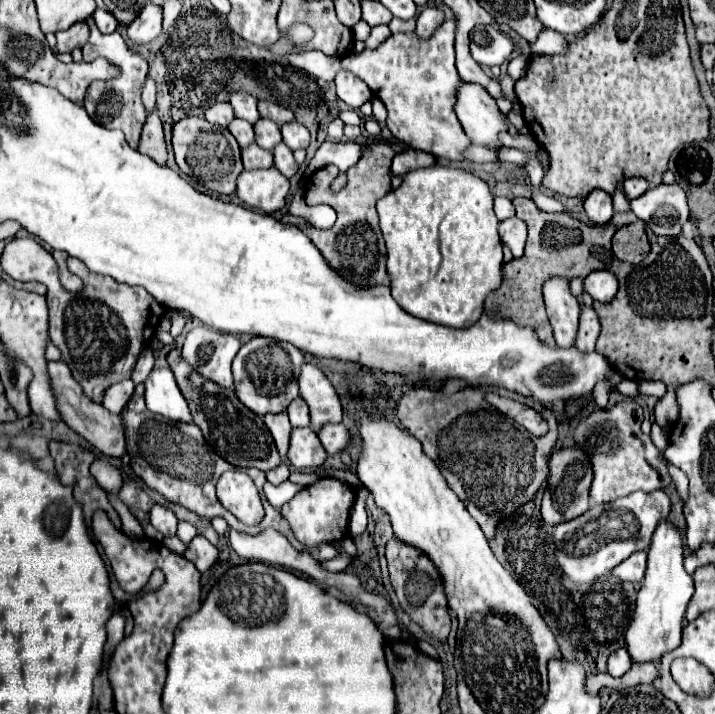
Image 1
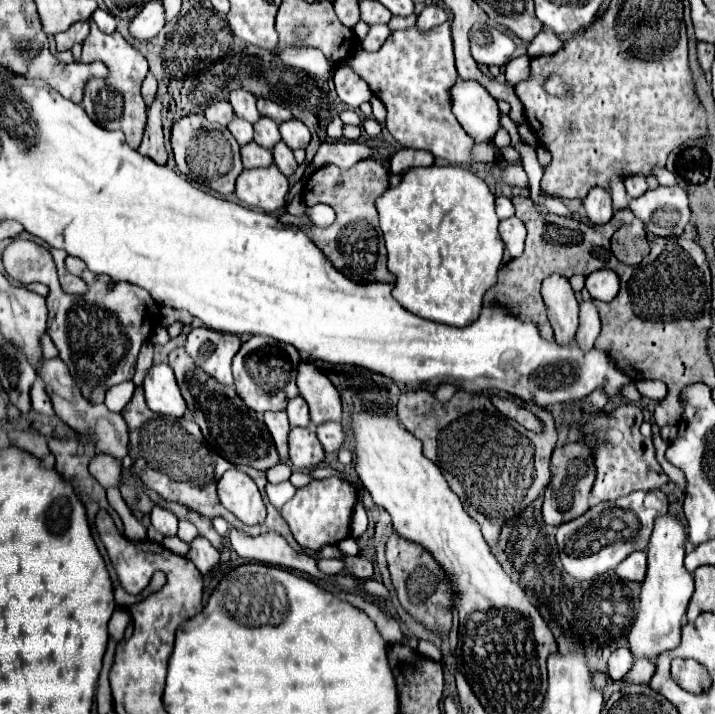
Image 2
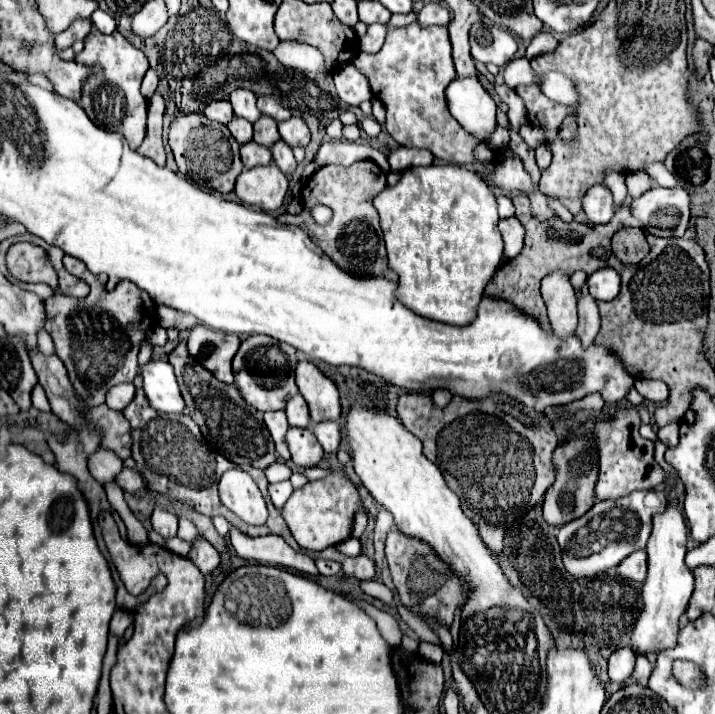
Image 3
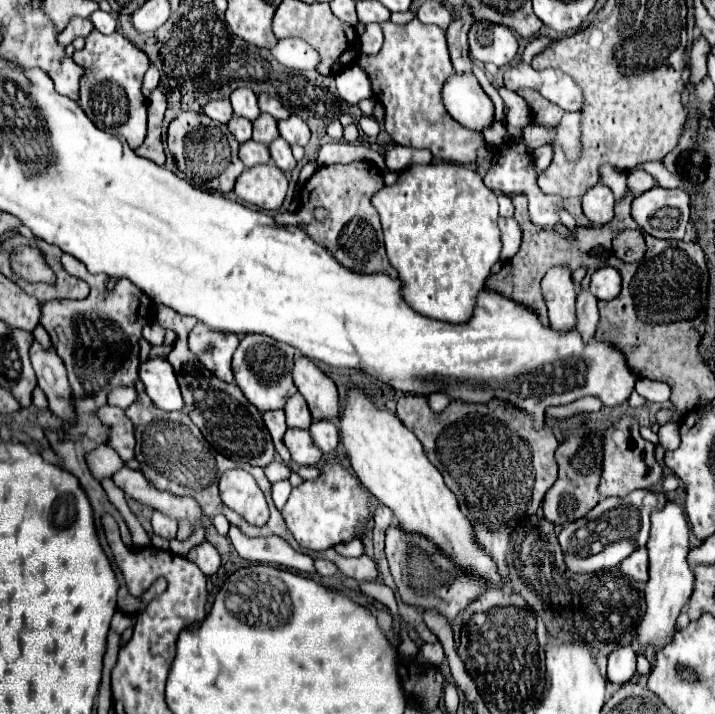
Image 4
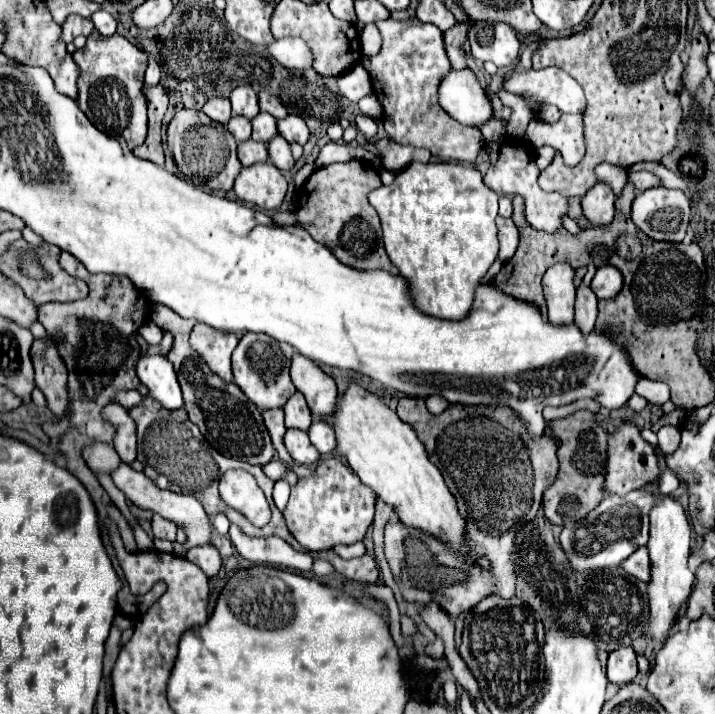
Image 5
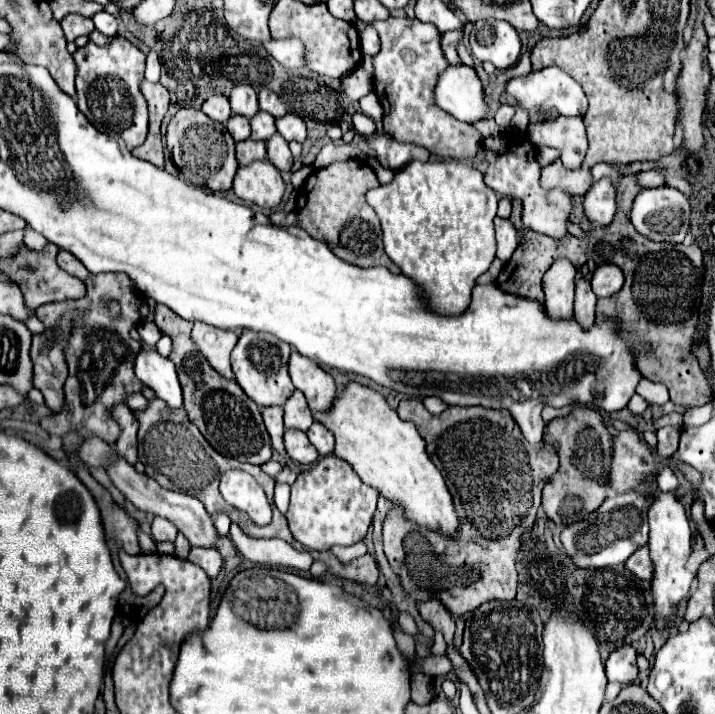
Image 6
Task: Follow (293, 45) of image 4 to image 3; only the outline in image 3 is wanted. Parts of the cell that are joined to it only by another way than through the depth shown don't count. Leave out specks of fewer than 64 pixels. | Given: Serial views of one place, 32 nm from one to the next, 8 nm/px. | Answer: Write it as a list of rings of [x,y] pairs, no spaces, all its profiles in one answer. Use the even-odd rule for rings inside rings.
[[[280,42],[280,46],[274,50],[274,56],[288,68],[324,74],[324,58],[320,56],[320,52],[316,48],[312,48],[308,44]]]

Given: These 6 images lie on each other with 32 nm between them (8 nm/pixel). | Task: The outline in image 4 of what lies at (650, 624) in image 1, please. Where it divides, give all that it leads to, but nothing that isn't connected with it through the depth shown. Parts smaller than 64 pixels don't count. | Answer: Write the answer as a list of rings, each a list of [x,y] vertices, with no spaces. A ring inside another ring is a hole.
[[[666,502],[662,510],[652,512],[652,530],[650,530],[650,540],[646,544],[650,556],[650,572],[648,572],[650,578],[644,588],[646,614],[636,626],[636,636],[634,636],[634,640],[644,648],[648,646],[664,648],[664,644],[672,642],[672,636],[676,632],[676,620],[692,594],[694,574],[686,562],[686,554],[690,550],[688,536],[690,536],[690,528],[684,510],[678,504]]]

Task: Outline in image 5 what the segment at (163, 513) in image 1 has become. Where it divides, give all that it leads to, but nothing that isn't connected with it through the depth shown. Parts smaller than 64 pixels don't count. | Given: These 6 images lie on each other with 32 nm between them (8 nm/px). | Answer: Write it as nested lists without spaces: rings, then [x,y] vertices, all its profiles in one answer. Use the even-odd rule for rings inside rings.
[[[154,514],[154,518],[152,518],[152,532],[154,532],[156,538],[174,542],[176,540],[177,530],[178,527],[176,524],[172,524],[172,520],[166,520],[166,518]]]

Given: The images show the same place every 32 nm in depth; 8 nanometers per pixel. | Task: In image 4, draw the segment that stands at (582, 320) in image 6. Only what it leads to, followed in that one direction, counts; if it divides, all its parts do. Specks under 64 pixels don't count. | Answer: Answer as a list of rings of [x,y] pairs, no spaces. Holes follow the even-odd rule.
[[[580,290],[578,300],[576,300],[576,314],[578,314],[578,324],[576,330],[580,332],[582,340],[588,342],[598,328],[598,308],[596,308],[596,298],[590,294],[590,290]]]

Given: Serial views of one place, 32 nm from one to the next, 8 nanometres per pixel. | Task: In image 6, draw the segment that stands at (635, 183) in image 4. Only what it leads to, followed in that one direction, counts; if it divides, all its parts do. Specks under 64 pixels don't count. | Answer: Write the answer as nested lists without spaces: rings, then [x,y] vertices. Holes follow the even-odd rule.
[[[650,170],[650,172],[636,174],[636,182],[640,184],[640,188],[656,188],[664,184],[664,178],[656,170]]]

